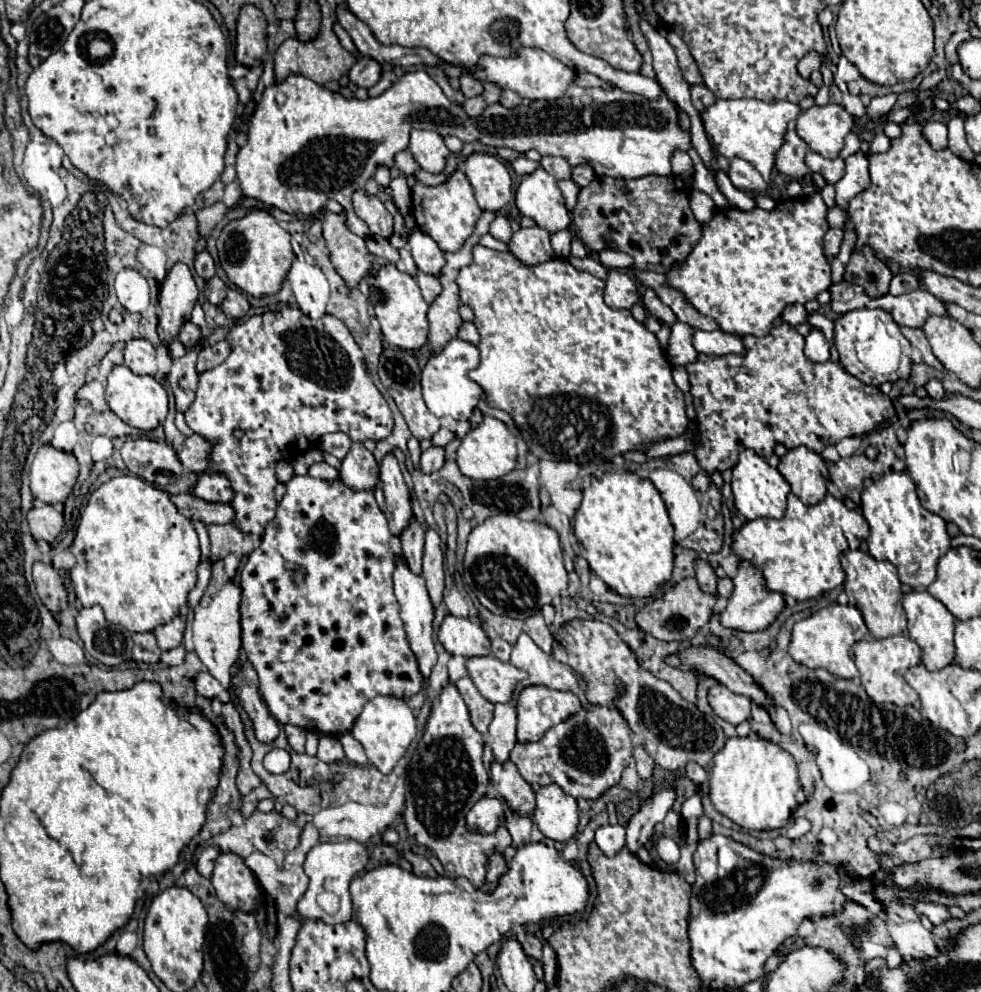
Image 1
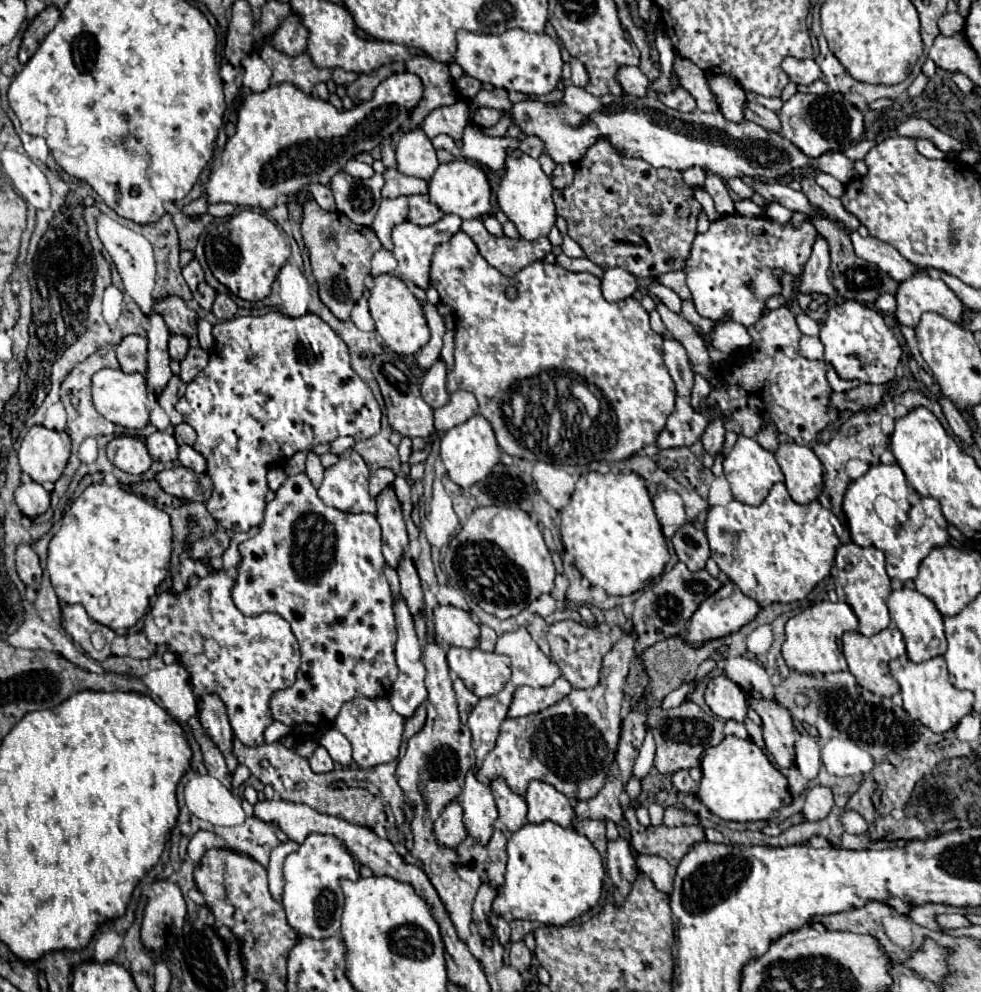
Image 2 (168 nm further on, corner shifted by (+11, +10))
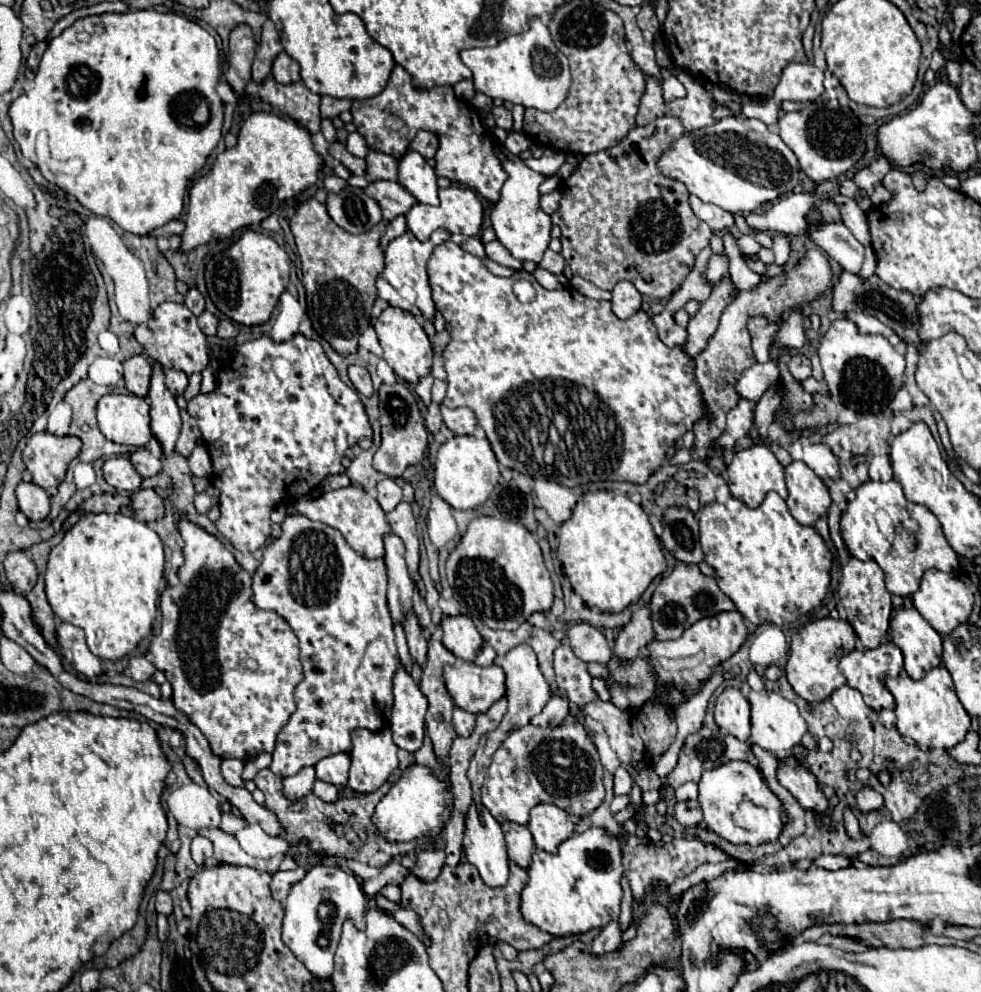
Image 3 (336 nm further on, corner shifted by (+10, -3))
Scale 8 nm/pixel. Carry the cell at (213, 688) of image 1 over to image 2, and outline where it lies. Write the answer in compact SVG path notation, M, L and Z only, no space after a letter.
M205 696L205 700L201 700L199 722L225 756L227 768L233 772L239 766L237 758L233 756L233 730L229 718L225 716L225 706L221 704L221 700L217 700L217 696Z

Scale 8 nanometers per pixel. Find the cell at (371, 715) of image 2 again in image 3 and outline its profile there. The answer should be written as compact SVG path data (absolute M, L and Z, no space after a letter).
M388 727L378 733L370 729L354 729L352 743L348 785L356 793L372 793L398 771L398 745L394 745Z

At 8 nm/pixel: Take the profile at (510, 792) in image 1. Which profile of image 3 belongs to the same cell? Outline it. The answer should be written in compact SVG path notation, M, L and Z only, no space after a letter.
M504 821L502 831L506 837L506 845L508 845L508 857L526 869L530 865L530 857L534 853L532 833L528 831L526 825L518 825L514 821Z

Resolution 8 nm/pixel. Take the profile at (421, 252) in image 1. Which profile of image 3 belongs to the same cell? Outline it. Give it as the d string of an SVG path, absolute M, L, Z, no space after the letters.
M436 229L426 241L418 241L410 231L406 231L402 237L396 237L394 241L390 241L390 245L384 251L386 269L382 271L382 275L376 281L378 297L388 301L390 305L396 305L396 307L410 311L416 317L432 319L434 313L436 313L436 307L434 307L434 301L432 301L432 295L430 295L426 263L428 263L430 255L434 253L434 249L448 239L450 239L450 233L446 229Z

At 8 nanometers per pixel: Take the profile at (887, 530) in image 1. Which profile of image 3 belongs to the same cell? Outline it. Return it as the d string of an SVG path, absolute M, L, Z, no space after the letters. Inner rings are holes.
M888 455L874 456L868 468L869 478L873 481L866 481L856 489L856 499L846 505L846 511L842 513L842 539L850 551L852 557L866 561L874 559L884 575L886 575L886 587L892 595L912 595L920 587L922 573L926 569L940 569L940 571L954 571L958 569L958 555L946 541L942 533L942 525L938 517L924 505L912 505L912 511L908 509L908 501L902 493L902 485L893 479L892 466ZM878 509L888 511L894 515L898 535L892 543L880 533L874 513Z

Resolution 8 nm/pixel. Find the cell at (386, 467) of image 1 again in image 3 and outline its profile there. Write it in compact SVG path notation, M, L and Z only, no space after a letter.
M396 533L384 537L386 567L388 567L388 609L394 621L404 621L404 615L412 609L414 585L406 569L404 545Z

